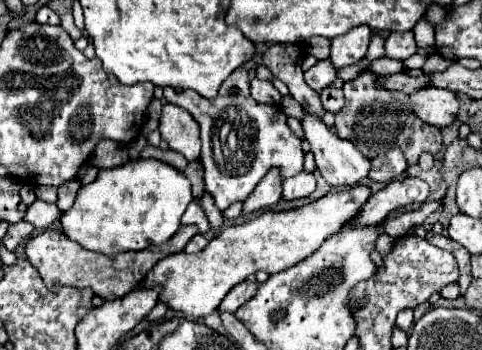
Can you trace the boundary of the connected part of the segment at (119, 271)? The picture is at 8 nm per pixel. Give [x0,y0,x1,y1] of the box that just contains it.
[25,226,197,300]

